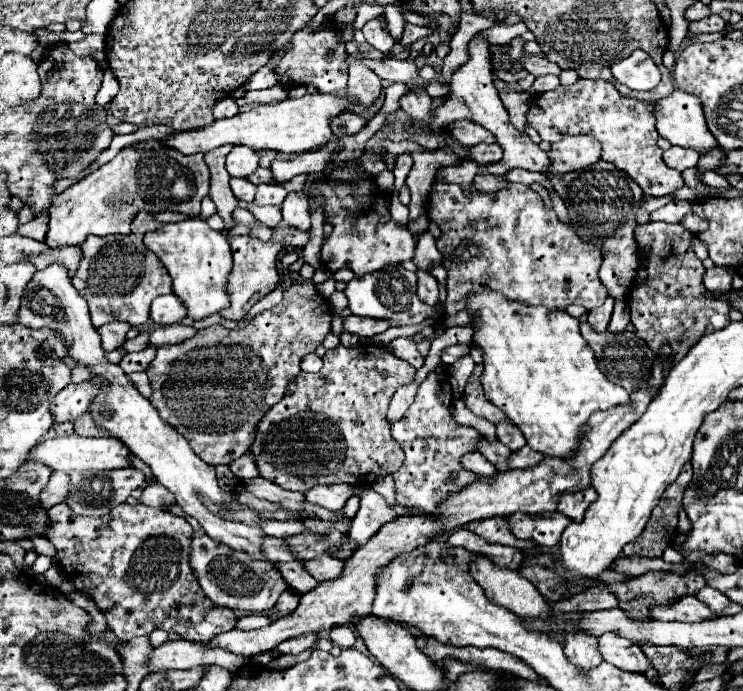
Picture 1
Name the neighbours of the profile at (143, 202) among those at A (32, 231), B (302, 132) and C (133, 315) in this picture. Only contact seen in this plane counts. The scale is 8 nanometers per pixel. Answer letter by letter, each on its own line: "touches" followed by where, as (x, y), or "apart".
A: touches (47, 225)
B: touches (180, 151)
C: touches (110, 234)

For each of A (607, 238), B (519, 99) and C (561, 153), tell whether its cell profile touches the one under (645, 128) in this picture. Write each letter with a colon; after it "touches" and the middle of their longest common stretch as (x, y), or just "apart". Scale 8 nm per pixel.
A: touches (625, 172)
B: touches (528, 110)
C: touches (586, 135)

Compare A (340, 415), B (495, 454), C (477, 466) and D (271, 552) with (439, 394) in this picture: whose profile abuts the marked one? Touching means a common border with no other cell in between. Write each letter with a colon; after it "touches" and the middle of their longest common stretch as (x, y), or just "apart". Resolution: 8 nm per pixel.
A: touches (399, 446)
B: touches (476, 442)
C: touches (467, 469)
D: apart

